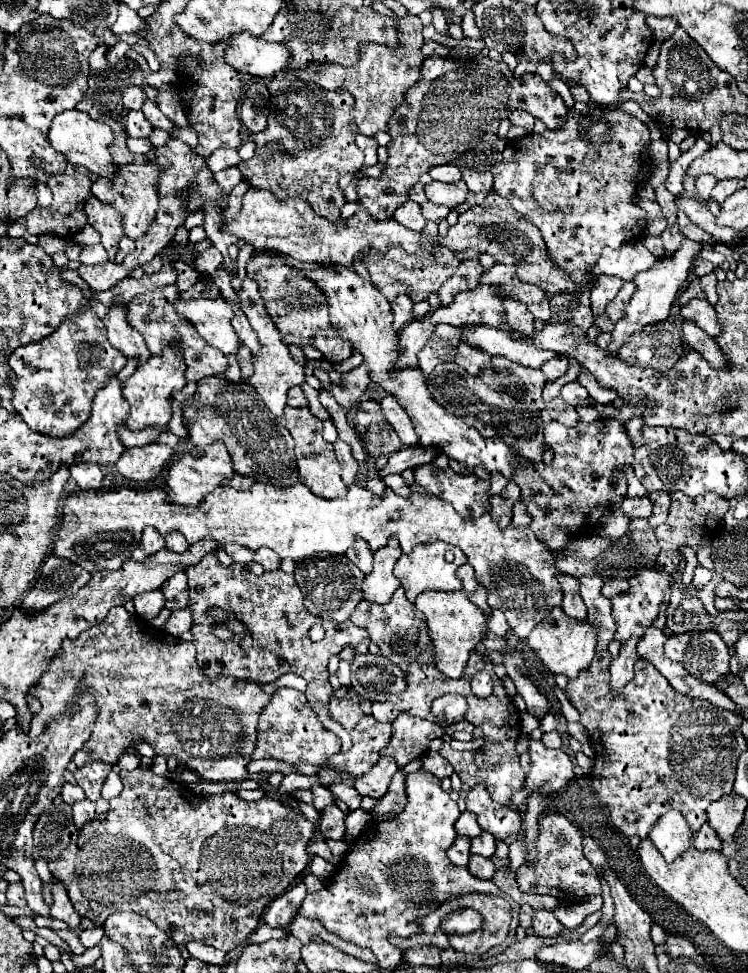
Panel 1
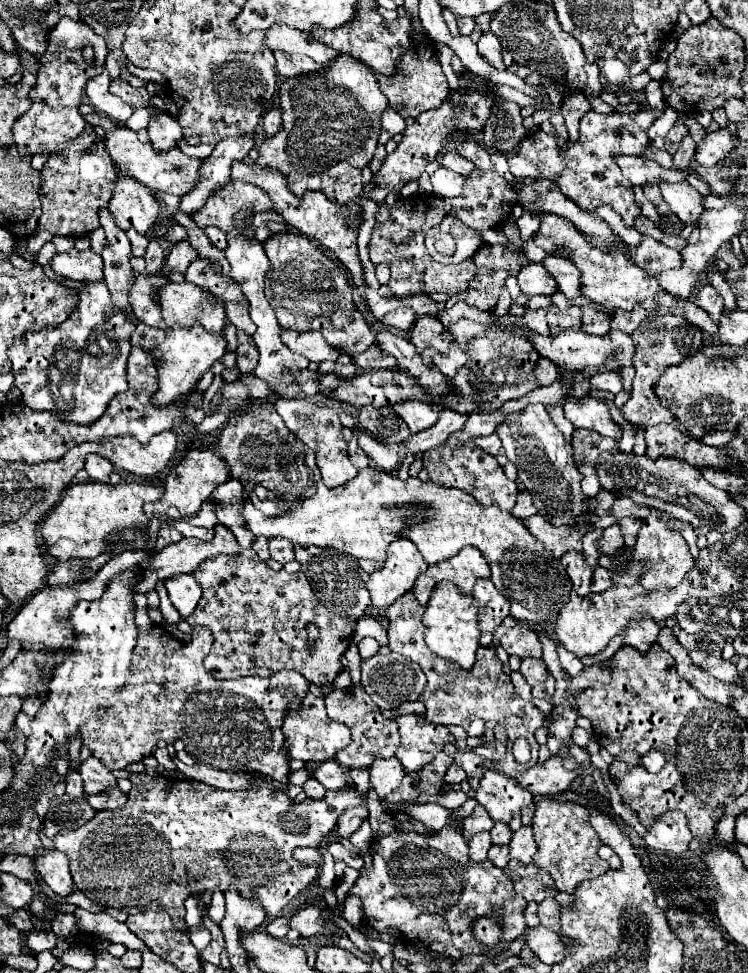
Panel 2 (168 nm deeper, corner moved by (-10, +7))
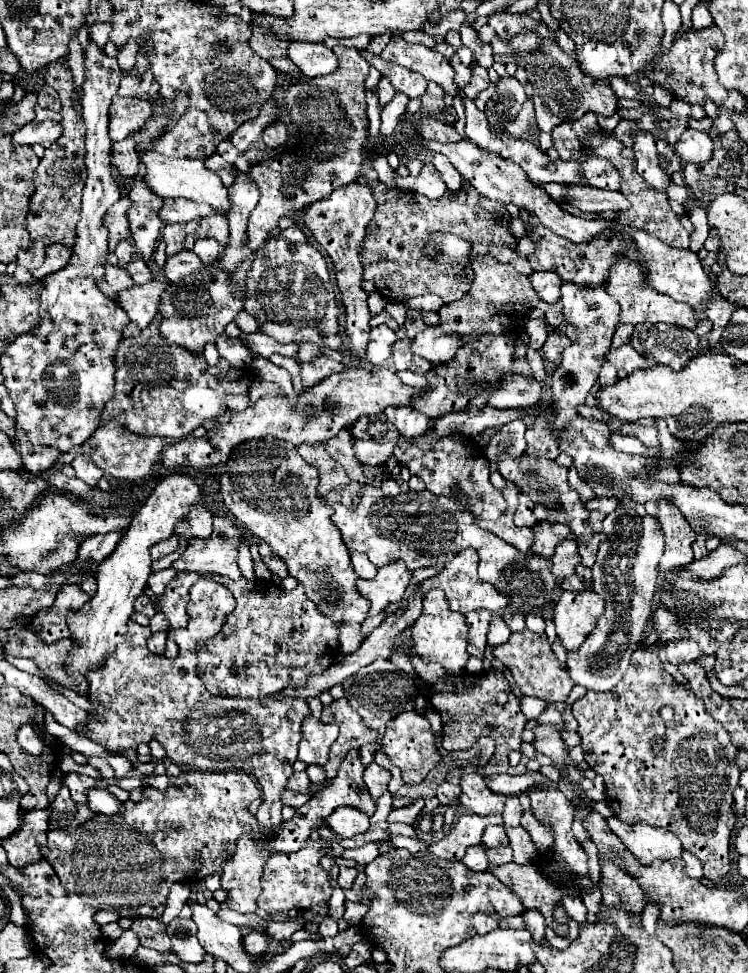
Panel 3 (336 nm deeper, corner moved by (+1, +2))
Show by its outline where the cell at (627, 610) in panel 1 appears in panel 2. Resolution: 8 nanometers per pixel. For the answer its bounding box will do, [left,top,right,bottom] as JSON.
[633,510,693,592]

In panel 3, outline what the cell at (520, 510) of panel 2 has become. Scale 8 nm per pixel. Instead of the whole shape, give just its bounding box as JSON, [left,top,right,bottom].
[514,495,536,527]

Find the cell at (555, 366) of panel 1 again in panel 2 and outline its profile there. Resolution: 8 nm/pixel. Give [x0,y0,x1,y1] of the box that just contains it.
[535,358,561,386]

